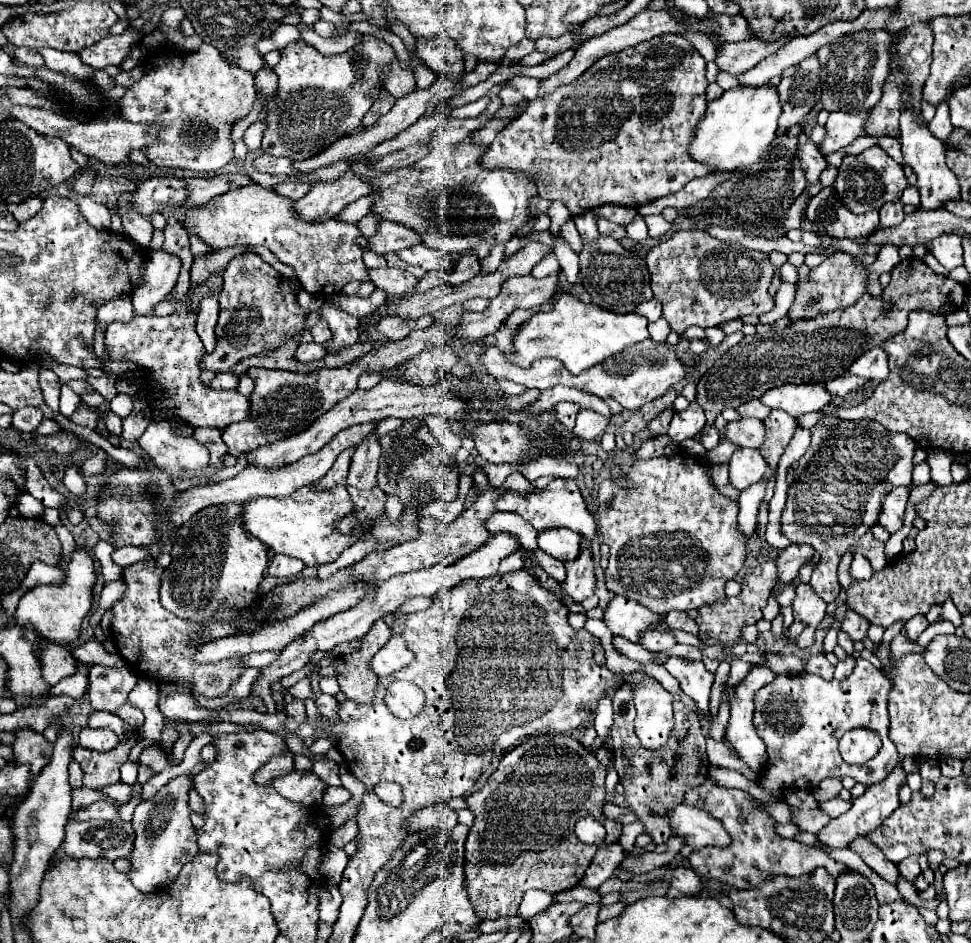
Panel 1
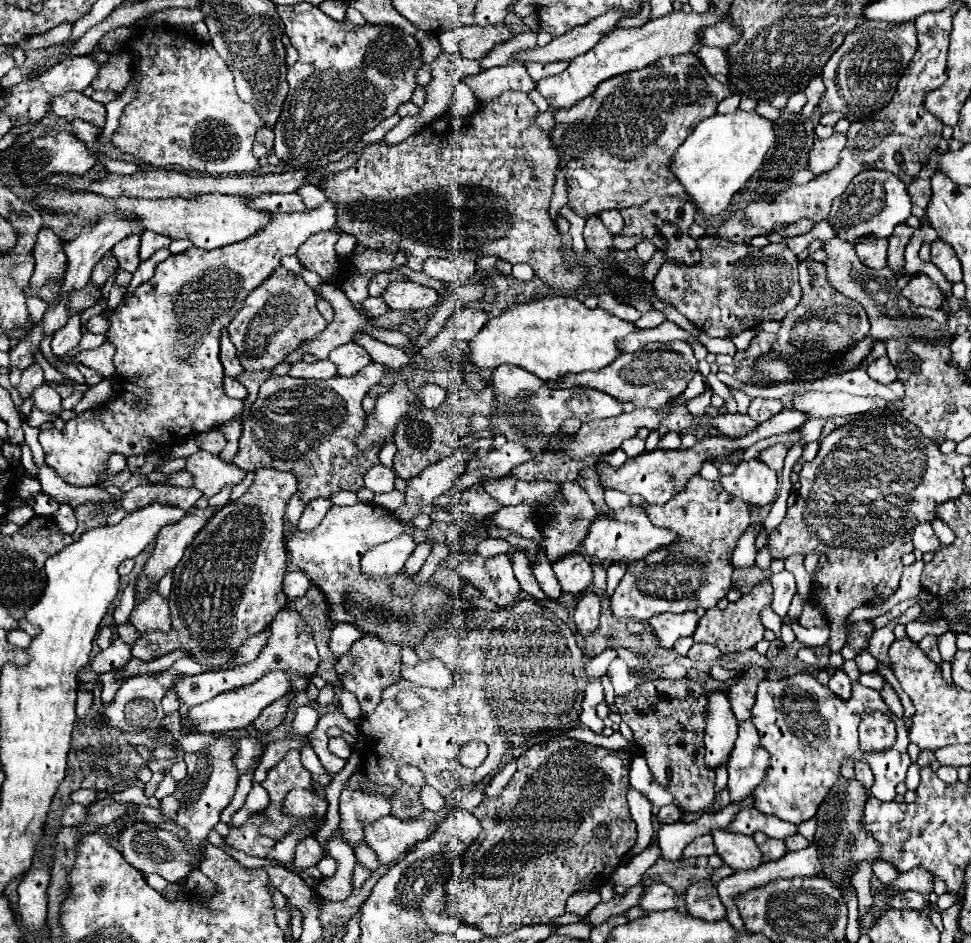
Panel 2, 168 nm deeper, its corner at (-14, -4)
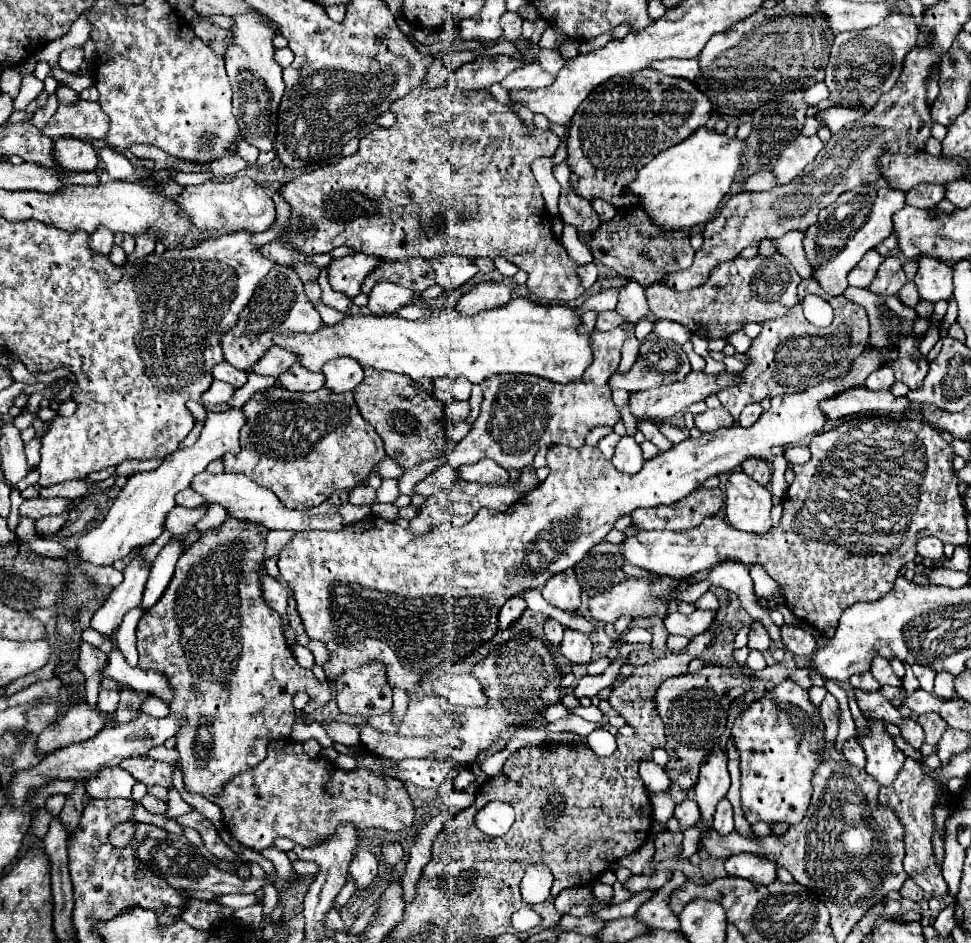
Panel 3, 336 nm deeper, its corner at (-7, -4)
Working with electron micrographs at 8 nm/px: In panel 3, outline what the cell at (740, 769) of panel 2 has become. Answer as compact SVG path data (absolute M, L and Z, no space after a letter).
M723 797L717 805L717 811L713 815L713 829L717 833L731 833L733 831L733 805L727 797Z

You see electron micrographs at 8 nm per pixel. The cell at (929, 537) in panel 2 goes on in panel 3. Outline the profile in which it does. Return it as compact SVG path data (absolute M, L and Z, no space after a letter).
M923 537L917 543L917 553L921 557L929 557L933 561L939 561L943 557L943 543L935 537Z

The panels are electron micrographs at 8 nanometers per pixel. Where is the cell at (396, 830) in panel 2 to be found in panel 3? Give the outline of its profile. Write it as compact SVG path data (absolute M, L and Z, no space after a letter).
M361 849L355 855L355 859L349 865L349 873L355 879L357 889L363 889L363 887L367 887L373 881L373 877L377 875L377 867L379 867L379 857L373 851Z

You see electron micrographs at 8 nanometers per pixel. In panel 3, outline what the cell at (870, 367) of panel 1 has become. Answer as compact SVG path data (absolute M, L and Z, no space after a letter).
M881 365L879 369L875 369L875 373L871 373L865 379L865 387L871 391L879 391L879 389L889 389L895 383L895 377L891 373L891 369L887 365Z

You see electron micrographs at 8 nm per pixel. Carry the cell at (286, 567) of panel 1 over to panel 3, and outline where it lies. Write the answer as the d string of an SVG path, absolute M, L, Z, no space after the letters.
M265 575L263 577L263 597L279 615L285 615L287 599L289 599L289 587L283 581L279 581L271 575Z

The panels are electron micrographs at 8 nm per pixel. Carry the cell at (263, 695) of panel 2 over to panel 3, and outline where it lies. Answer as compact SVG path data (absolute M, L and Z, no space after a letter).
M141 715L139 719L131 721L131 725L119 725L119 727L103 727L95 737L73 743L69 747L57 749L55 753L47 755L47 761L41 761L31 773L15 773L15 781L11 783L11 801L15 805L23 805L23 797L27 797L27 789L31 785L47 785L53 779L91 779L99 775L99 769L109 769L121 765L123 759L145 755L151 747L163 745L167 739L177 737L179 727L185 723L185 719L179 719L175 715L167 715L163 719L155 719L149 715Z

